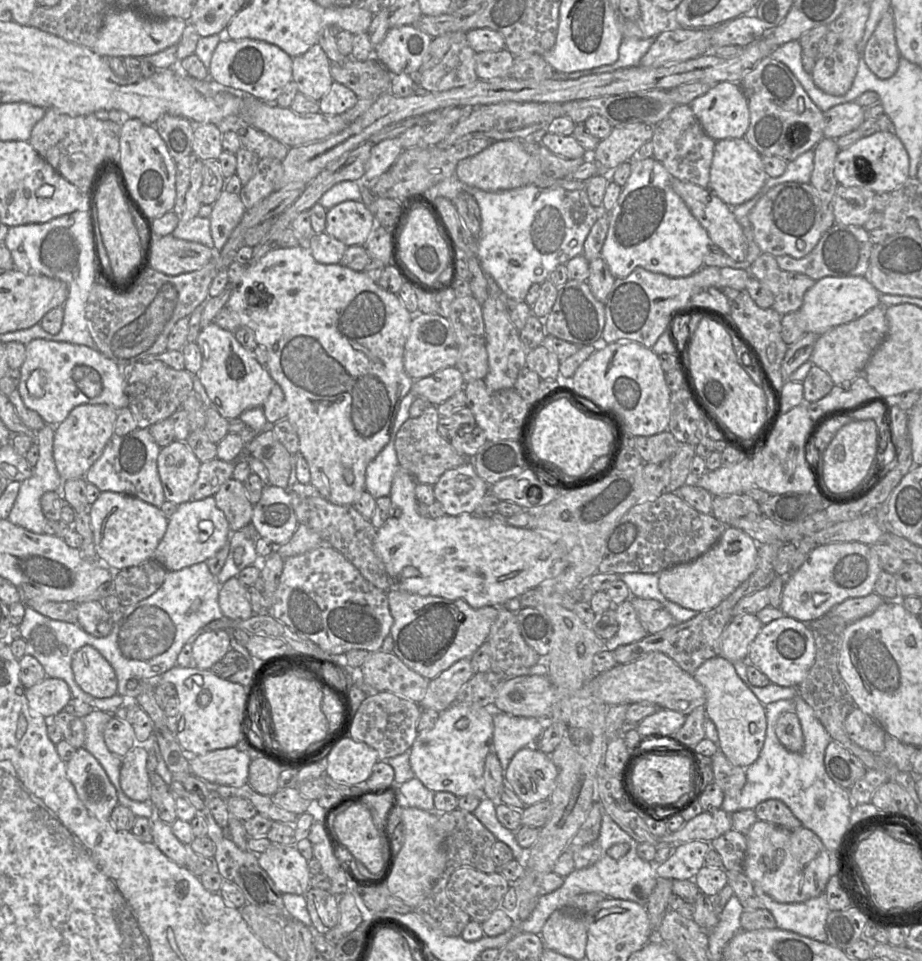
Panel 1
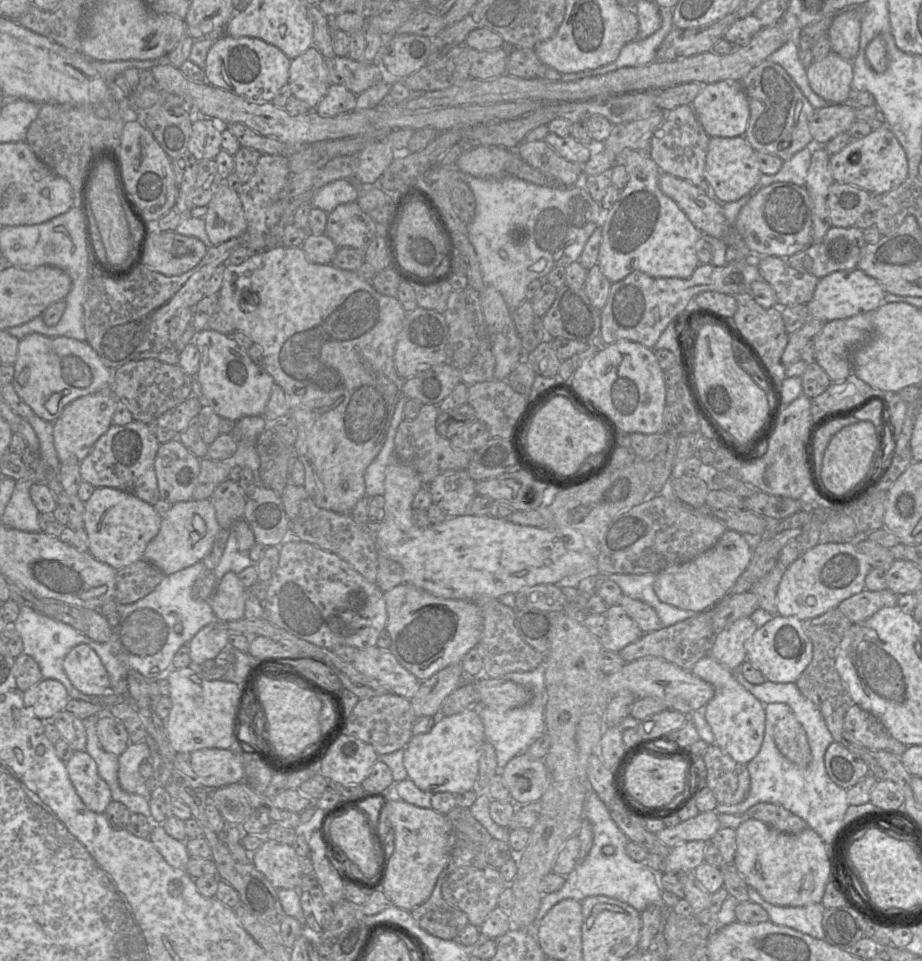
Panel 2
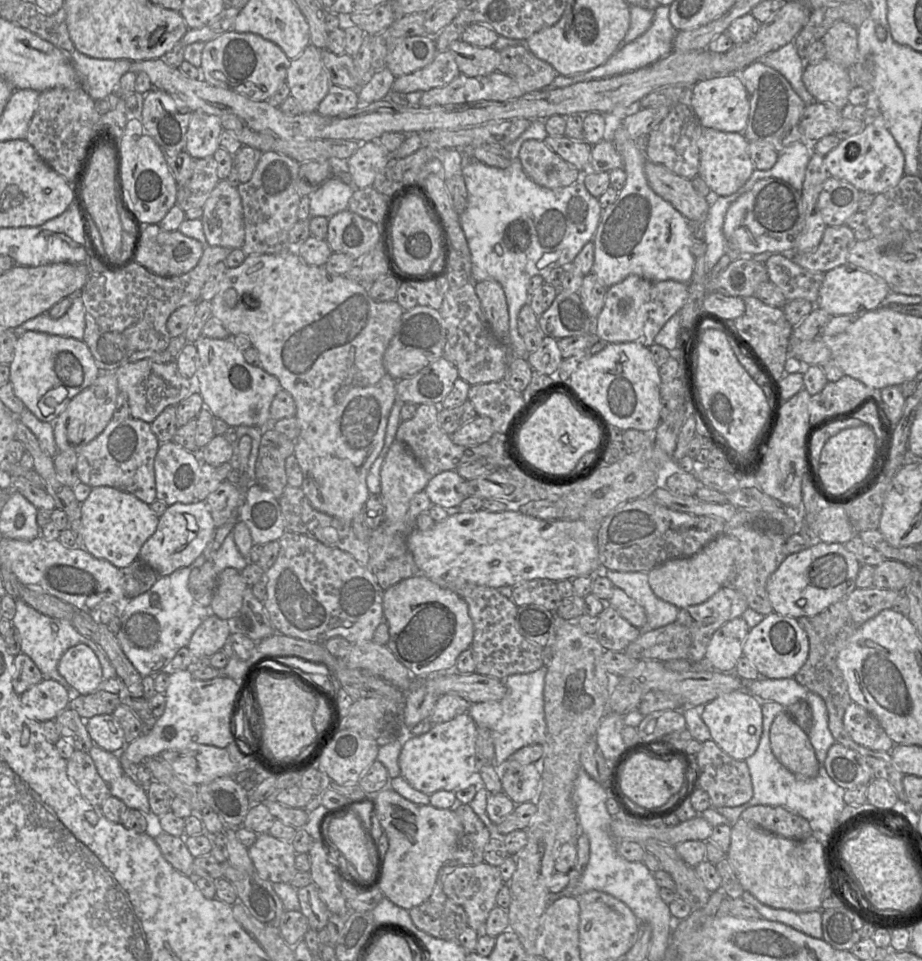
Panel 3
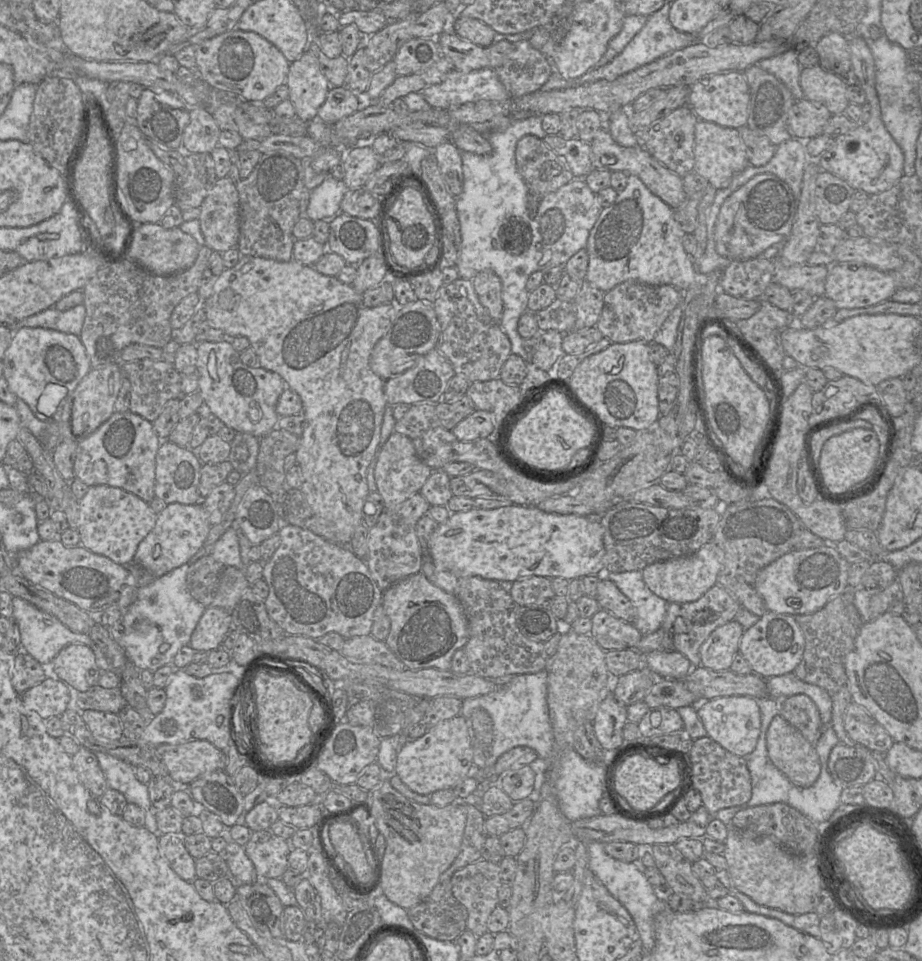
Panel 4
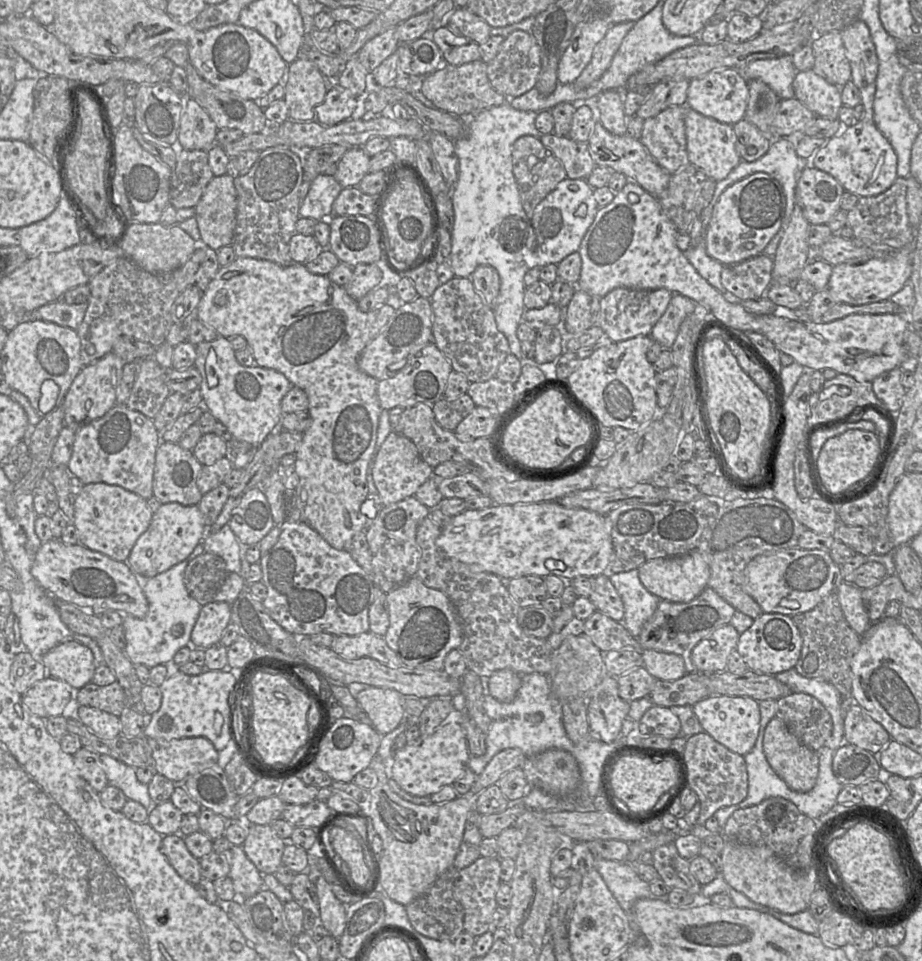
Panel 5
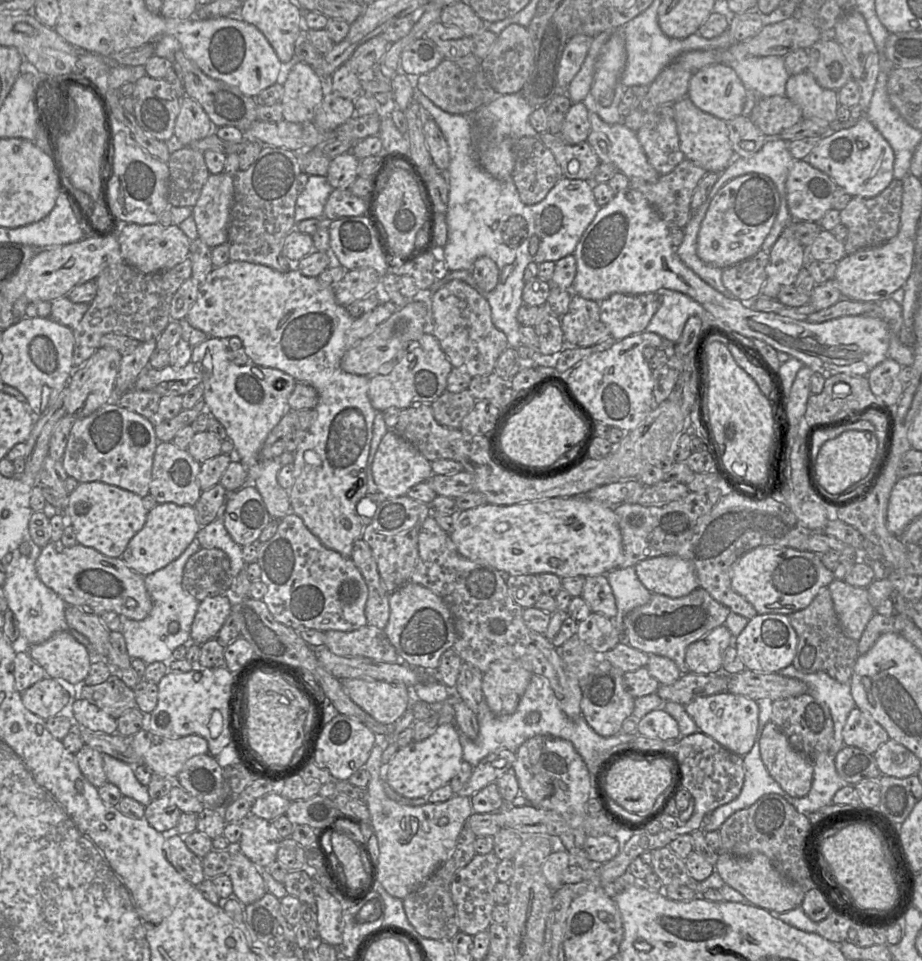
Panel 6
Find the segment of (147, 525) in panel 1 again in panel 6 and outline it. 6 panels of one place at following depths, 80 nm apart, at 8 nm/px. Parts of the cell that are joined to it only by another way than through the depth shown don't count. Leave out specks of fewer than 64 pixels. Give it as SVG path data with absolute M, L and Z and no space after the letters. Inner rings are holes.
M100 481L78 483L68 495L68 506L64 510L67 524L71 524L77 543L94 548L109 557L121 557L131 538L144 526L148 511L144 507L143 497Z

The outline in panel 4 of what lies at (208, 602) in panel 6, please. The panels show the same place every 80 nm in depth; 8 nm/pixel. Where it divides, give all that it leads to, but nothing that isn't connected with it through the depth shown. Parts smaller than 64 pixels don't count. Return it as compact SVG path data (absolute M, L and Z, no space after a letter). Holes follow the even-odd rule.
M208 606L196 625L189 642L194 651L209 652L221 646L231 627L231 614L220 607Z

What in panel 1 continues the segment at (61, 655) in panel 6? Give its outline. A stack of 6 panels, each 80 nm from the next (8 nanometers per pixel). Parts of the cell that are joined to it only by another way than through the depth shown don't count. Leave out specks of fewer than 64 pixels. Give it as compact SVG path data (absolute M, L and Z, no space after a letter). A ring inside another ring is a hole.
M90 645L81 647L72 658L76 684L95 698L109 698L117 694L117 677L109 662Z

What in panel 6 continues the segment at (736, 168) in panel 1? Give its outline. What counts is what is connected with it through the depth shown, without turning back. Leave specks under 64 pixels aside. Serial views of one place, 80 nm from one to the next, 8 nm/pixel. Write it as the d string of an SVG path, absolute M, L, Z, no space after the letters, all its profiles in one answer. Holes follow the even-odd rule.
M687 96L676 101L672 106L674 108L680 149L685 158L707 172L722 173L735 158L729 139L727 122L703 112Z

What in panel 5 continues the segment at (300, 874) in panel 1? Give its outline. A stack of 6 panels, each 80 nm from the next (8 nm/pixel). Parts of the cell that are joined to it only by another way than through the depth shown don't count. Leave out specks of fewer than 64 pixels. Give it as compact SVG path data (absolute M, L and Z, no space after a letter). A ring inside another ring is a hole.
M250 824L248 835L241 846L250 861L264 875L274 874L282 864L287 842L276 834L270 824Z

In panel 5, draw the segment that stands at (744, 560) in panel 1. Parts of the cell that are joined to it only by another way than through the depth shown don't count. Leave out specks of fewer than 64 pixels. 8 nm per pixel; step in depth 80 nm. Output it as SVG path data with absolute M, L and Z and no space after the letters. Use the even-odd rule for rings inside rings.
M698 551L684 555L649 560L638 568L638 575L643 586L660 600L674 603L686 603L696 598L707 586L710 568Z

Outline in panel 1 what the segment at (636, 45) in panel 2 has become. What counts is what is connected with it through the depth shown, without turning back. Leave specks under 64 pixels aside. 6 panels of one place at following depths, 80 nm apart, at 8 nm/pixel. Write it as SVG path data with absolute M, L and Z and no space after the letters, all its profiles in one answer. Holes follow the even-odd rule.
M624 37L619 48L618 60L614 64L560 75L563 75L563 79L579 79L587 75L603 74L639 66L641 59L648 52L653 40L653 38Z

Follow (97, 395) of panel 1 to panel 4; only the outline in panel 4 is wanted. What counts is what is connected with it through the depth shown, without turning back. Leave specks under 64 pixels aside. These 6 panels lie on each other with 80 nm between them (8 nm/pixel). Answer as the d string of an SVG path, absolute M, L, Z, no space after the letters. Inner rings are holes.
M41 327L15 330L2 362L9 389L44 422L54 420L57 408L65 405L68 396L92 369L78 336Z

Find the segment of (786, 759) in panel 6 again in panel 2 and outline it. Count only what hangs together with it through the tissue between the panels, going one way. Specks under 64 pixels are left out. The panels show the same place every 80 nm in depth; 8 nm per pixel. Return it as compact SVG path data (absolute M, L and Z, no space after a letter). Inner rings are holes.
M790 711L774 726L775 744L781 754L798 767L806 767L812 759L804 728Z

